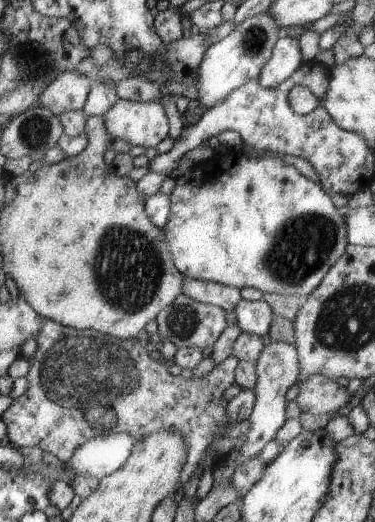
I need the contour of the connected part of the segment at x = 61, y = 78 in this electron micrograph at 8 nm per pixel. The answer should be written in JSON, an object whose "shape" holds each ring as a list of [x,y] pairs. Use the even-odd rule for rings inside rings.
{"shape":[[[64,71],[48,83],[34,105],[42,105],[56,116],[63,112],[82,110],[91,89],[91,82],[91,78],[81,72]]]}

